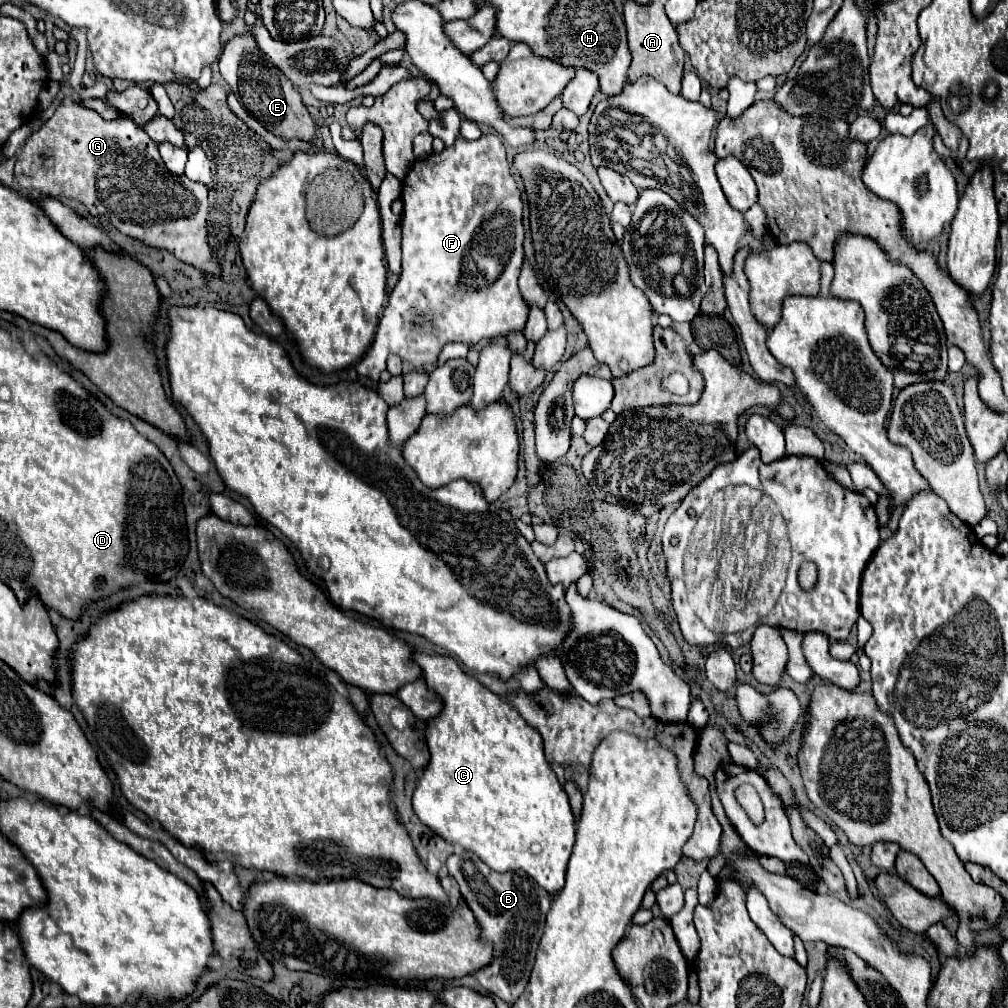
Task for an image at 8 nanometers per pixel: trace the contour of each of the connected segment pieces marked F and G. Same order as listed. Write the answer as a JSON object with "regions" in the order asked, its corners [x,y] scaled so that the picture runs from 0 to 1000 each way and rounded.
{"regions":[[[[478,134],[474,140],[460,140],[458,136],[454,136],[452,142],[448,146],[442,146],[438,152],[429,152],[427,156],[423,156],[419,160],[411,160],[411,164],[407,166],[407,172],[401,178],[399,201],[401,201],[401,207],[397,213],[397,217],[399,217],[399,271],[397,271],[397,277],[395,277],[391,289],[387,291],[385,303],[383,303],[381,313],[375,322],[373,336],[371,336],[367,348],[361,352],[361,356],[353,362],[355,372],[361,372],[361,374],[367,372],[371,378],[375,378],[377,370],[383,366],[385,352],[395,352],[399,358],[403,358],[411,366],[419,368],[423,362],[433,360],[433,354],[435,354],[440,340],[454,338],[454,340],[474,342],[480,336],[492,336],[496,332],[518,330],[522,316],[524,316],[524,309],[526,309],[526,305],[520,301],[520,297],[514,289],[514,273],[516,273],[516,265],[520,259],[520,251],[518,251],[518,239],[520,239],[518,197],[516,197],[516,188],[510,180],[510,174],[506,172],[504,160],[502,160],[500,142],[496,140],[494,134]]],[[[63,96],[54,114],[36,132],[32,132],[32,136],[20,148],[14,174],[20,189],[28,195],[52,193],[75,197],[87,207],[91,215],[105,215],[117,229],[139,237],[149,245],[165,247],[179,259],[188,261],[202,271],[218,271],[204,235],[206,188],[202,186],[202,182],[188,180],[185,174],[169,172],[157,152],[155,140],[123,114],[105,120],[95,110],[85,108],[79,100]]]]}

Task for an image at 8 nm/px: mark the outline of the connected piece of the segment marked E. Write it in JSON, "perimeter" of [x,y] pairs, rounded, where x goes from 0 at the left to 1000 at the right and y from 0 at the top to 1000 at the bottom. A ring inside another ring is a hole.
{"perimeter":[[[242,33],[238,37],[232,37],[224,43],[222,53],[216,61],[220,76],[228,82],[230,92],[236,96],[240,106],[258,120],[270,134],[278,136],[280,140],[310,140],[313,134],[312,120],[306,112],[306,108],[300,102],[298,92],[292,88],[292,84],[276,70],[276,66],[270,66],[270,63],[258,55],[258,49],[254,47],[250,33]]]}

